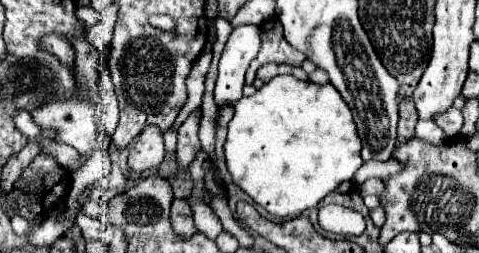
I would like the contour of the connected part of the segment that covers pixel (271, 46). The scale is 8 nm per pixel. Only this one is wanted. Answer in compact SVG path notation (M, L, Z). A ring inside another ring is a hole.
M278 17L268 19L266 23L260 25L260 35L262 35L262 49L260 53L254 57L254 61L250 63L250 69L246 73L246 85L252 85L256 69L266 65L266 63L288 63L288 65L300 65L306 55L298 49L294 49L282 31L282 23Z

